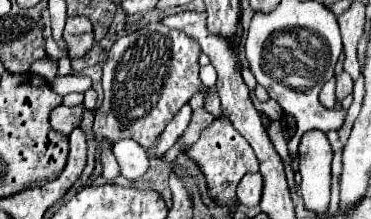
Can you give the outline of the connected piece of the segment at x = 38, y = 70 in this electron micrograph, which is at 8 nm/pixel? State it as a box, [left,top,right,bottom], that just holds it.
[31,58,57,82]

